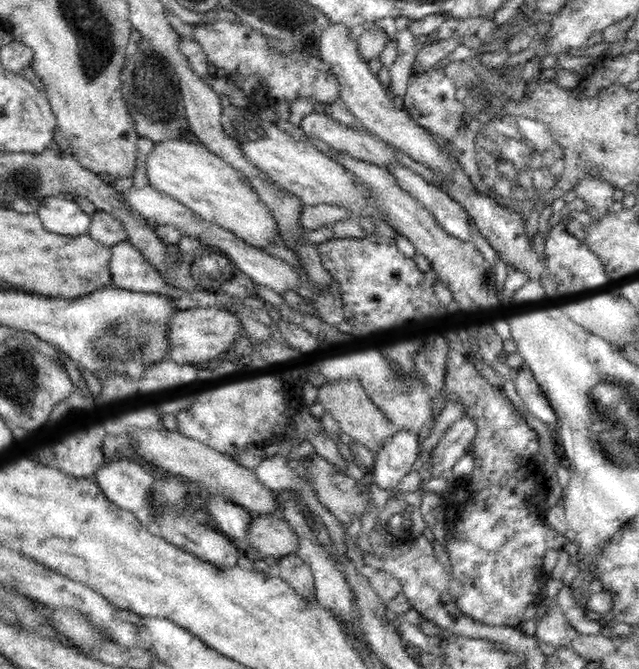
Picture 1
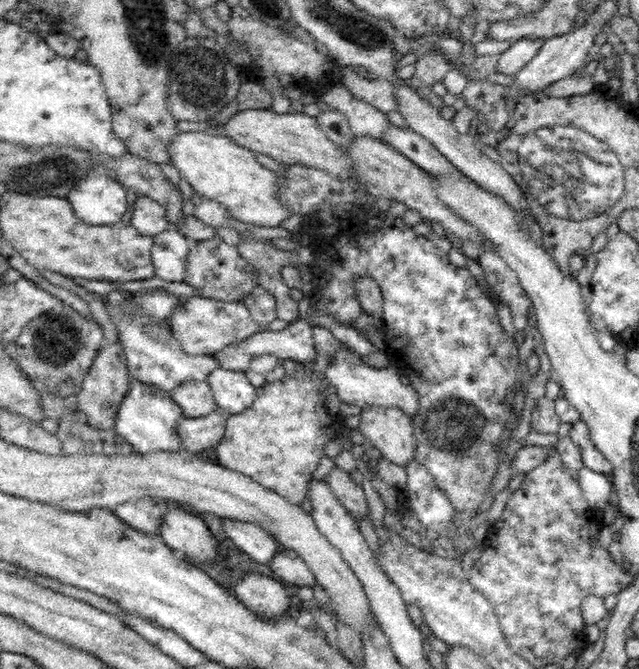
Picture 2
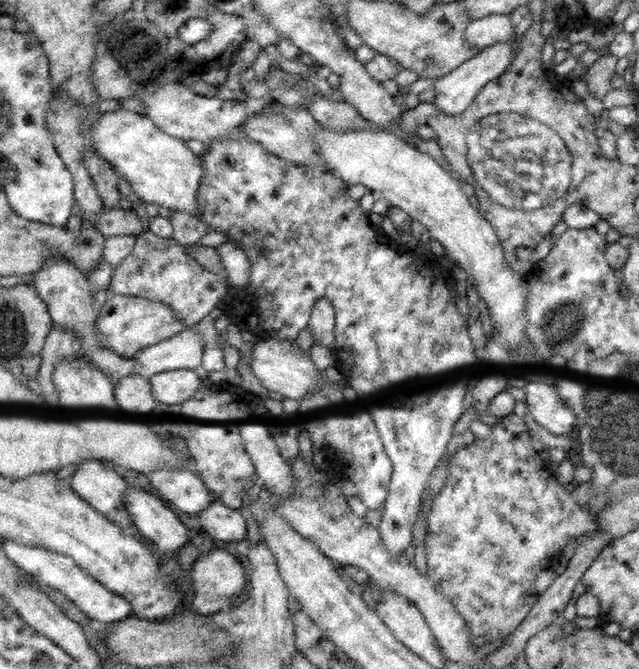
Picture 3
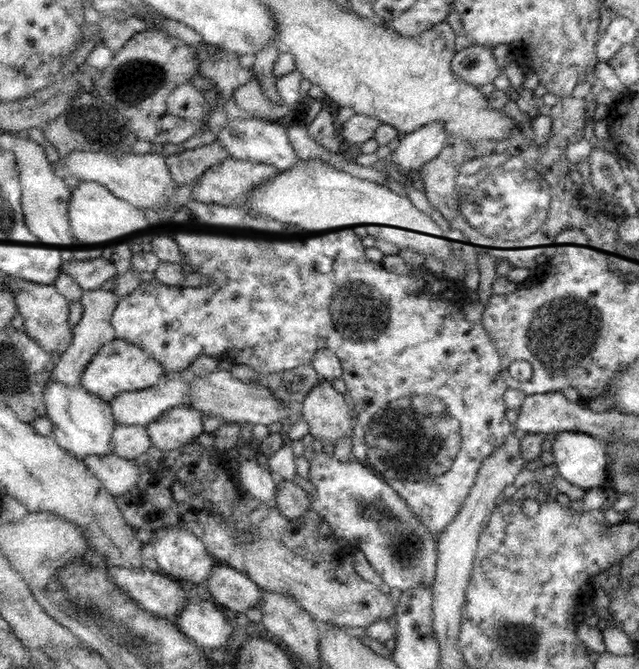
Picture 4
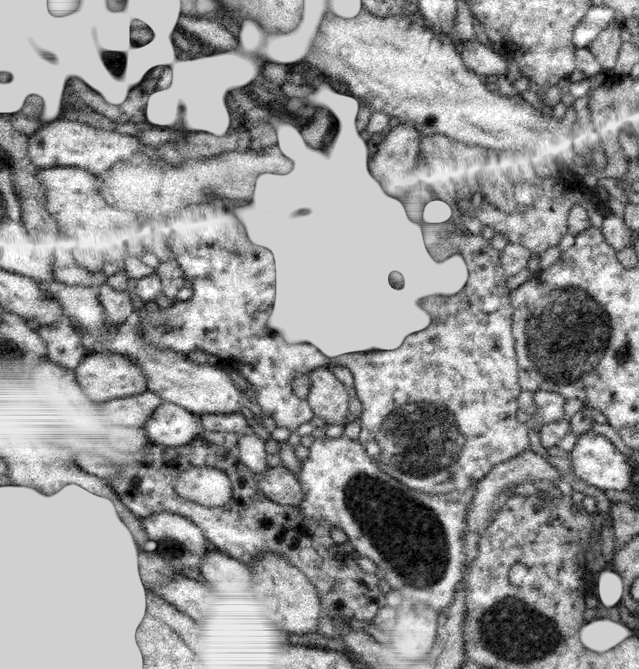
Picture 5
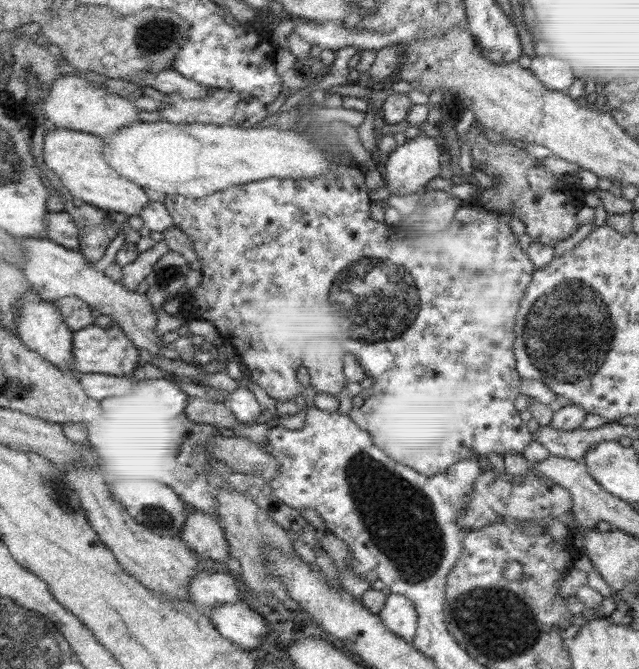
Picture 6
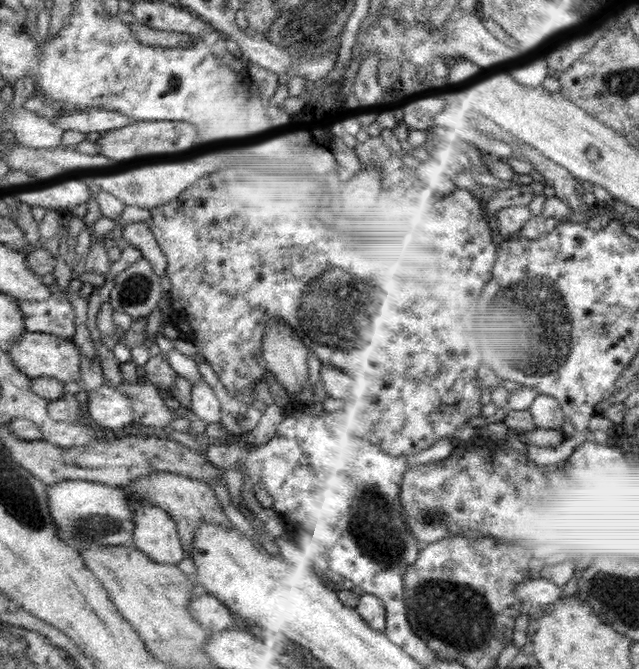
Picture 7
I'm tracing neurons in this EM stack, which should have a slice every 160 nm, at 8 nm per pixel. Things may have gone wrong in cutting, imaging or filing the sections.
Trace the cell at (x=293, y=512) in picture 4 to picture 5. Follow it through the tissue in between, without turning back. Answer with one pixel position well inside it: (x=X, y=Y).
(x=281, y=485)

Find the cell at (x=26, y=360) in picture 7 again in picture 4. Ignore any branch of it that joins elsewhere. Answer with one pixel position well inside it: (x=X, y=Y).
(x=119, y=367)

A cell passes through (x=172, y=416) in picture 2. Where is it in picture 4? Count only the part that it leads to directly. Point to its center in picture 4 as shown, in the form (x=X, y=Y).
(x=84, y=424)

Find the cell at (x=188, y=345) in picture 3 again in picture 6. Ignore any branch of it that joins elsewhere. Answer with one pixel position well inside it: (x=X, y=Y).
(x=99, y=386)

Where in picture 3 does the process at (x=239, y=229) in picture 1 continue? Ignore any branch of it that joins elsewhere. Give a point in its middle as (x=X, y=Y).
(x=160, y=170)

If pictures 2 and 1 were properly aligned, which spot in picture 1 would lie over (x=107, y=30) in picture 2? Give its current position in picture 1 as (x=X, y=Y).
(x=46, y=35)

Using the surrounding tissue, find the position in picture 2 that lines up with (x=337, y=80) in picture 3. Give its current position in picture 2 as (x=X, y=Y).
(x=389, y=96)

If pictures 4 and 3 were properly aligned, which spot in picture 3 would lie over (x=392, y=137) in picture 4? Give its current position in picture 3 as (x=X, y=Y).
(x=413, y=91)

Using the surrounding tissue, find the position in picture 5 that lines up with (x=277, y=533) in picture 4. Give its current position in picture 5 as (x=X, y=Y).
(x=286, y=529)

